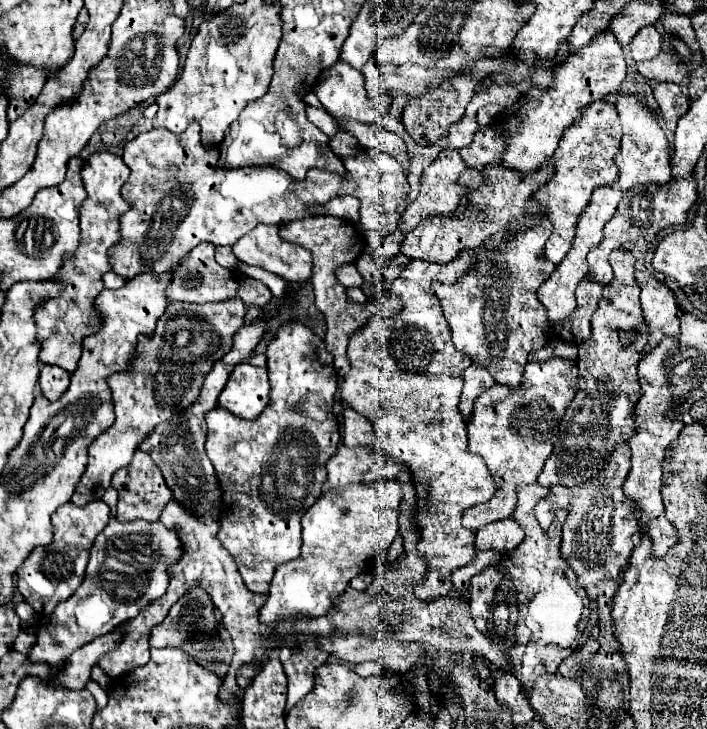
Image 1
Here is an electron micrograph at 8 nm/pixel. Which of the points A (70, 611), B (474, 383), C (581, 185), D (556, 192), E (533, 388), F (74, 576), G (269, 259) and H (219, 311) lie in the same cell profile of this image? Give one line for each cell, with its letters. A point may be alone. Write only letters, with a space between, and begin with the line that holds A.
A
B
C D
E
F
G
H

